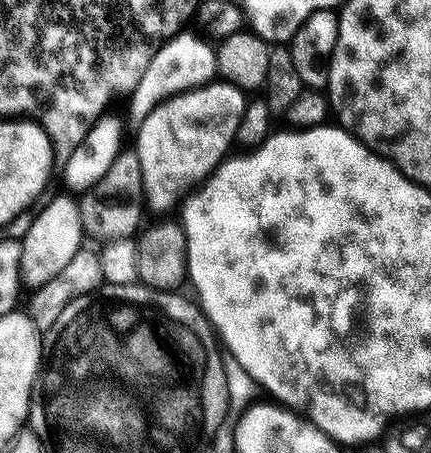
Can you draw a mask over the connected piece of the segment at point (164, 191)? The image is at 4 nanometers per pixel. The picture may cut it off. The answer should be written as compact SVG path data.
M214 79L159 102L136 126L135 148L143 166L144 204L148 208L149 205L153 209L176 206L183 193L199 185L225 160L232 150L229 148L237 141L246 104L247 97L242 90L228 81Z

